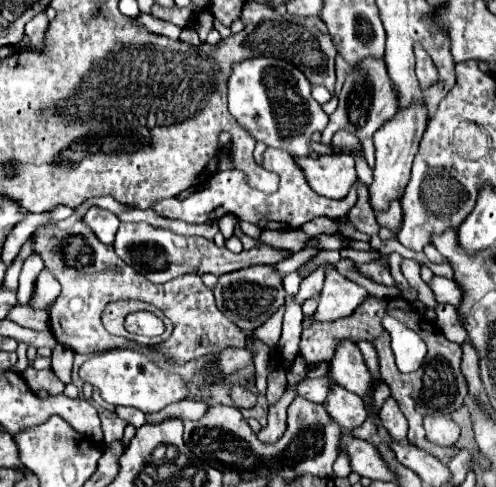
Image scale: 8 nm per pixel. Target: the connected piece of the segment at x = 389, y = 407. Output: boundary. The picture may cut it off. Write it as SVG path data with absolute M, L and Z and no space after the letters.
M388 398L380 410L380 422L382 426L386 428L386 432L396 440L406 440L406 434L408 434L408 422L406 422L406 416L400 412L398 404Z

